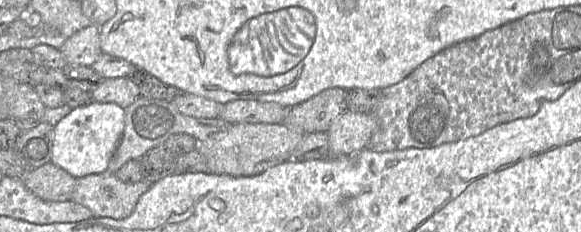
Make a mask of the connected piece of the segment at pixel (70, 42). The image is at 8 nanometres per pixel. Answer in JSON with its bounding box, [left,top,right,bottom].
[60,24,103,67]

